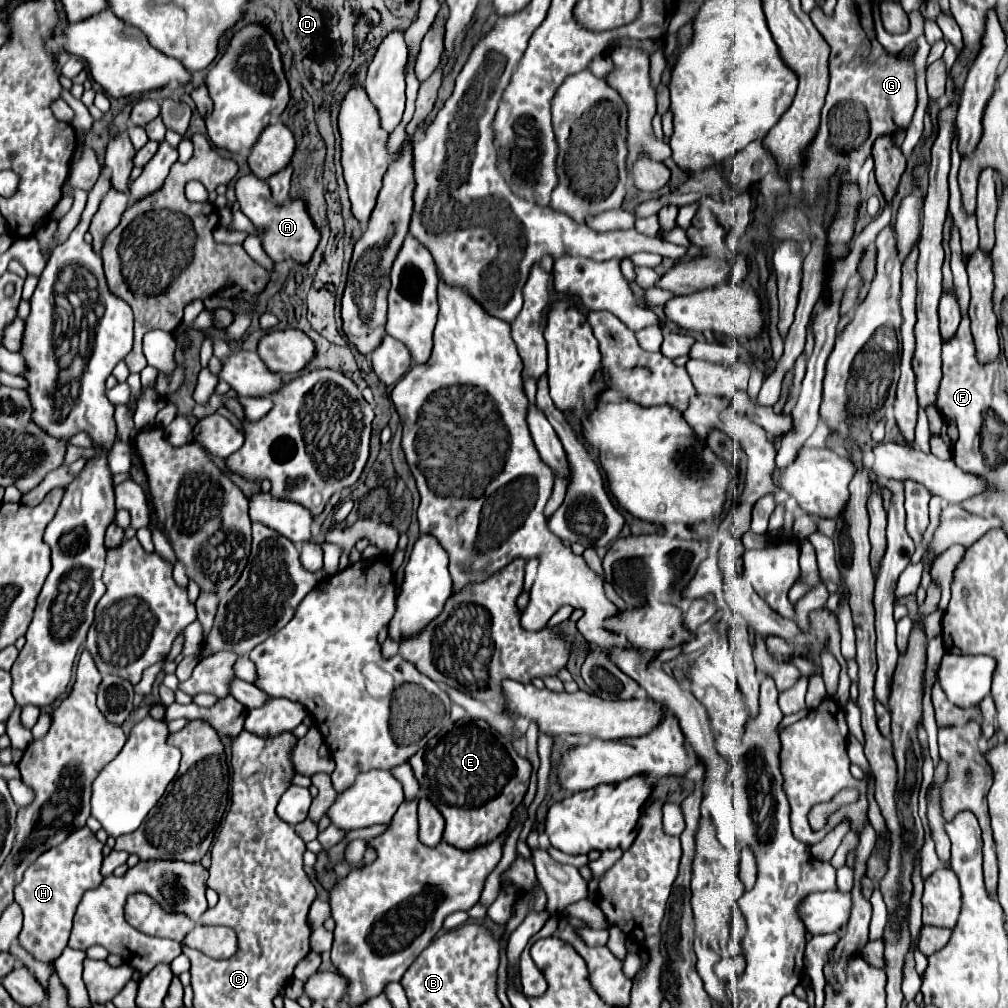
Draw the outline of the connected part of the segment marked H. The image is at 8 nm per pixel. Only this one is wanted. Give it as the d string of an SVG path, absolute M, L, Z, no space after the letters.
M82 826L62 844L40 854L24 872L22 882L14 888L14 900L24 912L24 928L18 936L18 944L38 962L54 962L66 948L76 906L86 890L98 888L104 880L100 866L102 842L90 832L88 826Z

